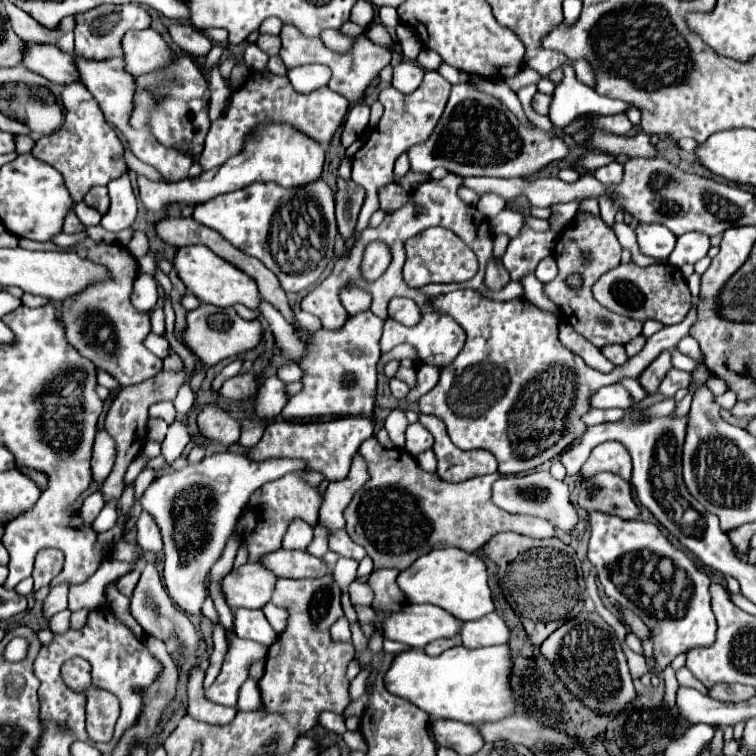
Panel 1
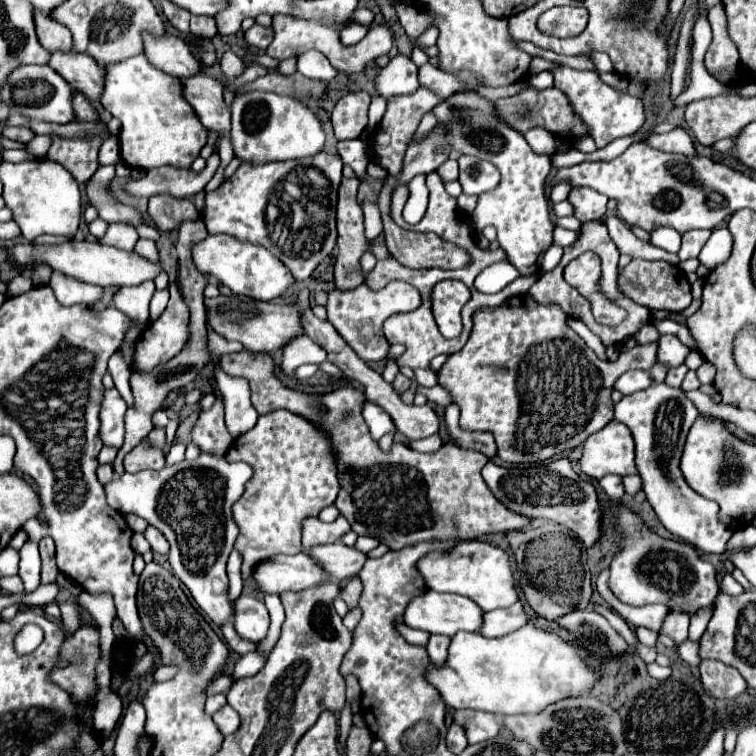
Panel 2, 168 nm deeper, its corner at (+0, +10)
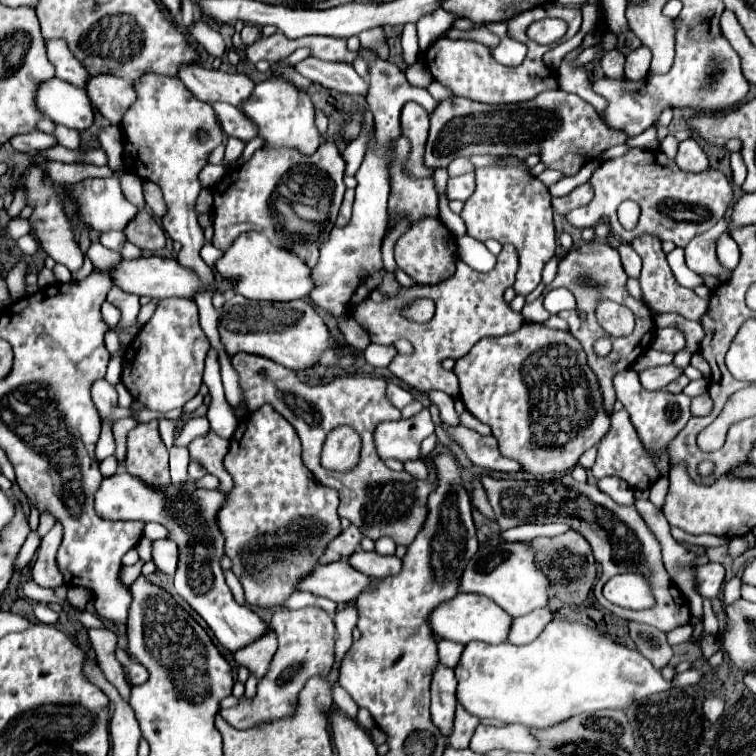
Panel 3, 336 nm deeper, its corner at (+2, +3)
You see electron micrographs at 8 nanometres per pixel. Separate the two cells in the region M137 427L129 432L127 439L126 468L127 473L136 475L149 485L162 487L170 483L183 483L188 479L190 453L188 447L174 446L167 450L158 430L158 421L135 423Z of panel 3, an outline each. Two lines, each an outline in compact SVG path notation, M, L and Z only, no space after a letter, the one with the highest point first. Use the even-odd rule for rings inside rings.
M158 421L135 424L137 427L129 432L127 439L125 470L154 487L170 485L168 450L162 443Z
M174 446L168 449L168 465L172 483L183 483L188 479L189 462L188 447Z

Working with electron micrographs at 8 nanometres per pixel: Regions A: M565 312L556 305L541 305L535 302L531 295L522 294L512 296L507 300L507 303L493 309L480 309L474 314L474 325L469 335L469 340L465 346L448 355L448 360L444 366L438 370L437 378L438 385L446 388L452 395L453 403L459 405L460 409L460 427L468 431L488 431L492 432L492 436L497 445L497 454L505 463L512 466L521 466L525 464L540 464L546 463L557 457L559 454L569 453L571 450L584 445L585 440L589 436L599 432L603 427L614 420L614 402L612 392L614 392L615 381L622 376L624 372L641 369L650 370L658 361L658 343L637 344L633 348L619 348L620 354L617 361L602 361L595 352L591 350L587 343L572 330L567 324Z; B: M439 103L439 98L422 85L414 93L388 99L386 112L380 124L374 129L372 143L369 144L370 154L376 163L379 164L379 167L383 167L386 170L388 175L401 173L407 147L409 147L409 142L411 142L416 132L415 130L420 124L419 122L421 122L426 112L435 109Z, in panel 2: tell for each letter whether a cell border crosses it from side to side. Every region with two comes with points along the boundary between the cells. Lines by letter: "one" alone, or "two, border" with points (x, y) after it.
A: one
B: one

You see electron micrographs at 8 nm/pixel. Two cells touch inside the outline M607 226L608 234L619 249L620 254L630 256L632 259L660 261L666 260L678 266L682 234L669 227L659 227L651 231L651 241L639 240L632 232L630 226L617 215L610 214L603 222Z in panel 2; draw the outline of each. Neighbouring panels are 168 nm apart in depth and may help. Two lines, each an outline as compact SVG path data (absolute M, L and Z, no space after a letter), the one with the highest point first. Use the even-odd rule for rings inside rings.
M610 214L603 223L607 226L608 234L620 254L630 256L632 259L666 260L670 264L678 266L677 264L680 262L678 254L665 252L662 248L651 244L651 241L639 240L630 226L627 226L627 223L620 220L617 215Z
M659 227L650 232L651 244L662 248L665 252L679 253L680 244L682 244L682 234L669 227Z

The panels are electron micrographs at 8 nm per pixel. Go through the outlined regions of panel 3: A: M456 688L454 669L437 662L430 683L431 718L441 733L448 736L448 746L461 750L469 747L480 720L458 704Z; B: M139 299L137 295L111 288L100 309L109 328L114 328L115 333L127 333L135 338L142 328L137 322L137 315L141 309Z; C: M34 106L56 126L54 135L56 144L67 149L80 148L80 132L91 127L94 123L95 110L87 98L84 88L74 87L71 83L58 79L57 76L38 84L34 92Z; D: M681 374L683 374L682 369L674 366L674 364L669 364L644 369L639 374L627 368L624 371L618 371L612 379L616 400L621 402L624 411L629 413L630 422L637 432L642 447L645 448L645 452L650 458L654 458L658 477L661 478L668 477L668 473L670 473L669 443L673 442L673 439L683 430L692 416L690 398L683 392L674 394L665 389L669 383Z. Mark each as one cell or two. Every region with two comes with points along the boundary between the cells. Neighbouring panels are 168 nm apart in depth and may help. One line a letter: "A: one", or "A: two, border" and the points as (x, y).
A: two, border (458, 704), (455, 708), (449, 735)
B: two, border (105, 300), (110, 302), (119, 312), (119, 319), (114, 327)
C: two, border (56, 126), (63, 124), (80, 131)
D: two, border (638, 374), (638, 380), (646, 390), (664, 388)

